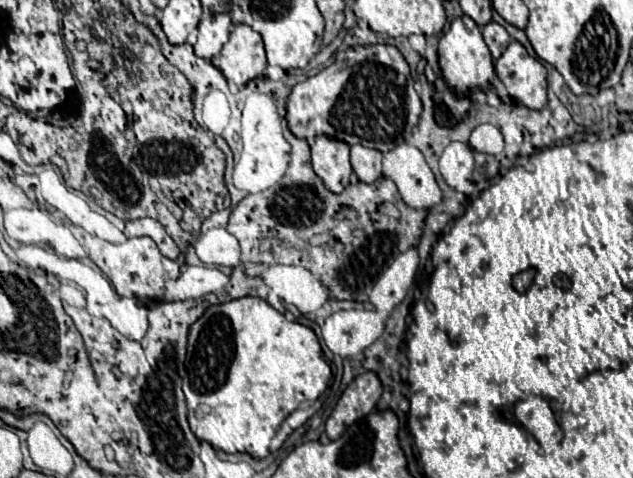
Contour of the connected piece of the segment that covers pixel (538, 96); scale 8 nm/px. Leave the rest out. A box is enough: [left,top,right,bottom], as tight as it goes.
[496,41,546,109]

